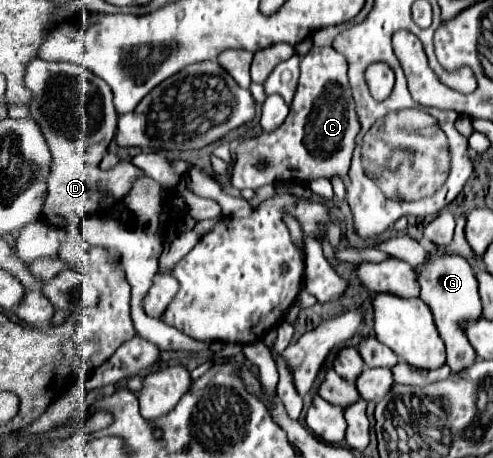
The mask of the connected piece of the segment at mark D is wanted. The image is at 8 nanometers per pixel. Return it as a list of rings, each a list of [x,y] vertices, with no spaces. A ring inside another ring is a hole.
[[[33,58],[27,64],[25,88],[33,94],[29,104],[31,118],[39,124],[53,154],[43,218],[51,218],[47,222],[53,226],[67,226],[67,220],[61,218],[69,218],[69,222],[79,220],[97,214],[111,204],[123,202],[131,192],[133,182],[145,174],[129,160],[124,161],[118,171],[99,168],[117,128],[117,110],[113,106],[111,88],[87,68],[71,62],[45,62],[41,58]]]

